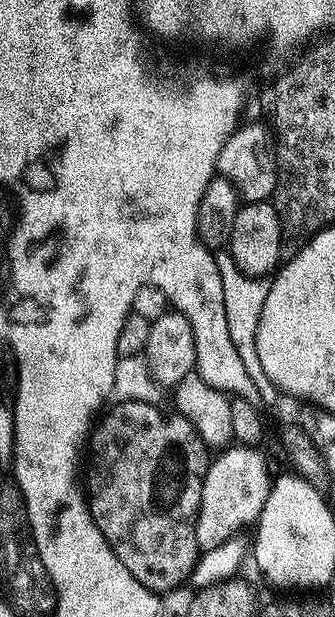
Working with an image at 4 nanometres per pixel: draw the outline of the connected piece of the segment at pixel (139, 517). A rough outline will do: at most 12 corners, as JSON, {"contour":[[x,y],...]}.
{"contour":[[116,402],[85,494],[121,565],[191,579],[209,448],[184,415]]}

